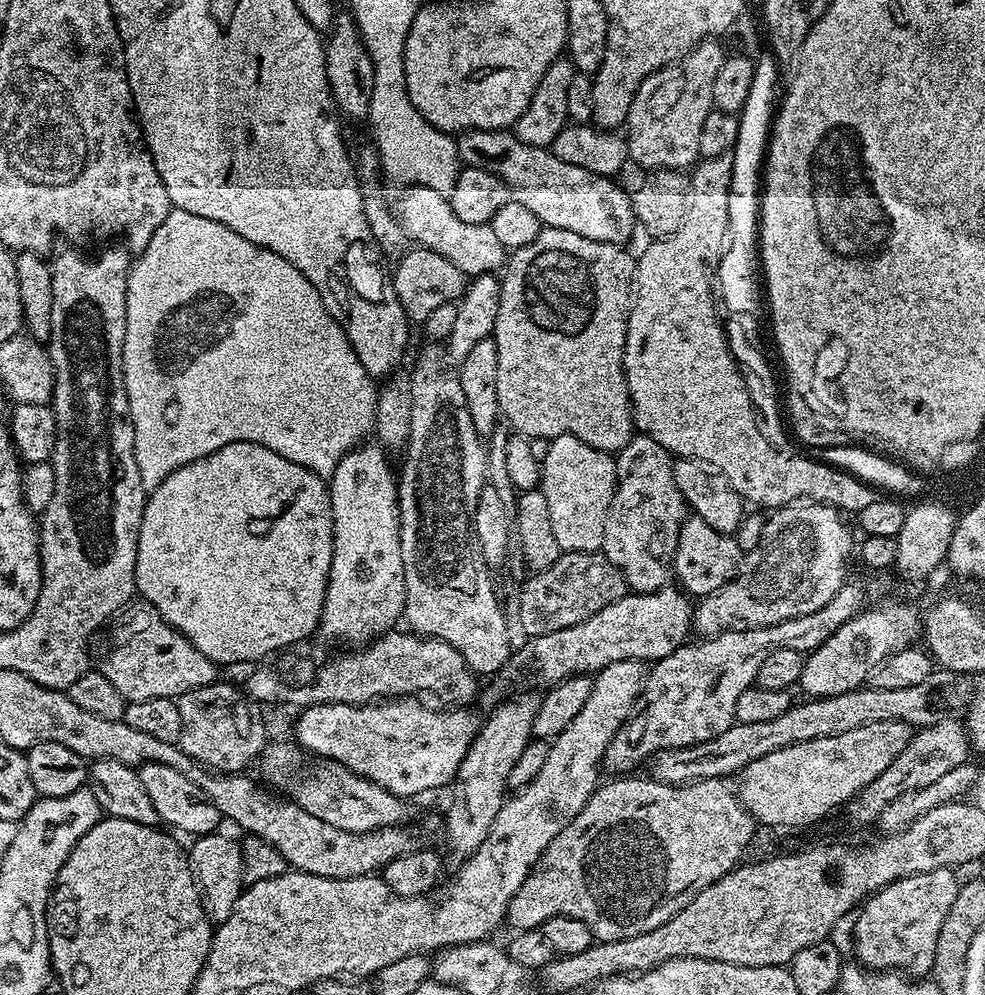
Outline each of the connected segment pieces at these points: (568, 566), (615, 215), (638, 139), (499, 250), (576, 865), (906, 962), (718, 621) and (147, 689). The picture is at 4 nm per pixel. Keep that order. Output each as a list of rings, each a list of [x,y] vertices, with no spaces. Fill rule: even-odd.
[[[561,552],[558,562],[541,572],[531,573],[529,580],[520,588],[520,601],[516,604],[516,616],[520,619],[520,628],[525,637],[554,634],[554,630],[566,630],[578,626],[578,622],[586,622],[586,618],[594,618],[598,610],[606,610],[614,602],[618,602],[626,594],[624,575],[599,552]]]
[[[473,130],[465,132],[456,140],[456,155],[467,167],[485,168],[500,176],[506,182],[511,199],[522,202],[540,219],[541,225],[562,230],[574,230],[574,234],[582,234],[582,238],[590,238],[594,242],[627,245],[628,239],[638,232],[636,215],[632,209],[632,197],[616,185],[617,181],[610,176],[590,174],[590,170],[582,170],[582,166],[570,166],[570,162],[562,162],[562,158],[554,158],[548,148],[539,148],[524,144],[512,130]]]
[[[719,43],[699,44],[693,52],[687,52],[682,59],[660,68],[642,82],[626,121],[628,155],[633,165],[641,164],[644,170],[688,170],[701,159],[698,134],[702,134],[706,114],[714,111],[714,77],[718,75],[726,55],[725,49],[716,44]]]
[[[417,187],[413,196],[408,196],[404,200],[404,220],[402,216],[402,228],[405,233],[413,232],[416,235],[415,243],[422,248],[434,250],[442,258],[446,258],[450,262],[454,262],[454,266],[458,266],[458,270],[462,270],[465,276],[471,278],[473,276],[481,276],[483,272],[493,274],[499,273],[506,264],[506,249],[502,246],[502,242],[498,242],[498,238],[494,235],[492,227],[486,224],[467,224],[462,222],[454,210],[448,204],[448,197],[440,192],[435,192],[429,188]]]
[[[612,778],[609,784],[601,783],[586,802],[586,806],[582,806],[582,810],[562,830],[562,834],[558,834],[558,838],[554,838],[554,842],[550,842],[550,846],[546,846],[546,850],[540,856],[540,861],[536,863],[535,868],[514,894],[512,901],[508,903],[506,920],[509,925],[513,924],[513,929],[536,930],[550,918],[569,916],[570,918],[578,918],[578,922],[586,922],[586,926],[591,930],[593,937],[600,942],[641,936],[658,926],[662,926],[670,918],[674,918],[674,914],[678,914],[678,910],[682,910],[699,892],[706,890],[706,886],[710,886],[741,863],[742,857],[740,855],[747,850],[748,843],[752,840],[754,821],[751,814],[741,806],[740,797],[736,795],[735,791],[729,785],[728,788],[724,785],[727,783],[721,779],[695,780],[693,784],[663,784],[660,780],[651,778],[632,779],[636,778]]]
[[[939,868],[907,876],[873,892],[859,909],[860,917],[852,928],[855,959],[874,972],[895,970],[912,978],[927,977],[934,966],[938,930],[942,930],[960,889],[956,874],[953,869]]]
[[[804,504],[775,509],[765,519],[762,542],[743,557],[742,570],[737,572],[729,584],[703,597],[695,605],[692,628],[700,631],[701,637],[711,638],[718,632],[765,628],[790,618],[814,614],[814,610],[822,610],[822,606],[826,606],[826,602],[830,602],[830,598],[834,598],[834,594],[845,587],[844,575],[848,572],[848,559],[854,556],[854,540],[852,544],[852,536],[843,518],[841,509],[833,508],[830,504]]]
[[[133,607],[119,621],[121,624],[108,640],[102,671],[106,678],[110,678],[114,690],[118,690],[125,701],[131,702],[167,696],[175,698],[198,686],[217,683],[217,664],[199,652],[177,628],[166,623],[155,608],[143,607]]]

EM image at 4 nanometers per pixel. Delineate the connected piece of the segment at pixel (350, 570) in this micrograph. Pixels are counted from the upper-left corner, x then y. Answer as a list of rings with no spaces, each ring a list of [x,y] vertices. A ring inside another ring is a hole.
[[[361,443],[340,459],[330,477],[332,498],[332,561],[326,598],[320,615],[319,635],[344,646],[364,646],[391,632],[404,614],[404,571],[400,549],[400,505],[398,476],[388,465],[385,449],[375,443]]]

